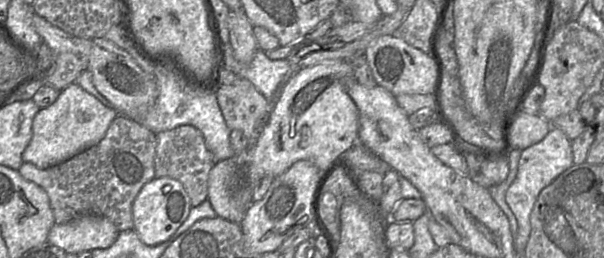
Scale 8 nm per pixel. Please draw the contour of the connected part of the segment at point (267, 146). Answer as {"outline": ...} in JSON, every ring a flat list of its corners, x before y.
{"outline":[[349,60,326,61,300,68,283,87,260,137,241,154,216,162,208,177,208,200,217,216,240,224,252,203,254,186,265,176,276,177,299,160,312,161,320,171,327,169,344,152,359,143,359,112,346,90,346,79,353,77]]}

